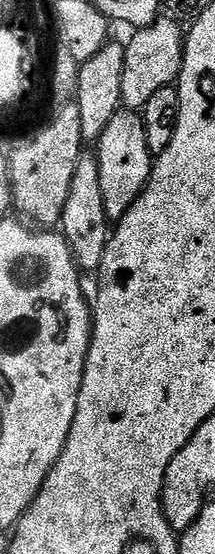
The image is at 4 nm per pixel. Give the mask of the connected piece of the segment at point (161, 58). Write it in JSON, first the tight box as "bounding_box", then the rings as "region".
{"bounding_box":[122,16,186,112],"region":[[[161,16],[157,18],[154,24],[149,26],[139,27],[135,32],[136,35],[132,39],[127,39],[124,51],[126,52],[126,68],[124,69],[124,75],[122,76],[122,103],[127,109],[134,110],[137,112],[143,111],[146,100],[150,100],[150,96],[154,96],[154,92],[158,92],[161,88],[166,88],[167,86],[173,85],[179,79],[180,73],[182,72],[182,64],[184,63],[184,43],[186,41],[186,30],[185,27],[180,27],[181,23],[177,21],[175,17],[172,16]]]}

